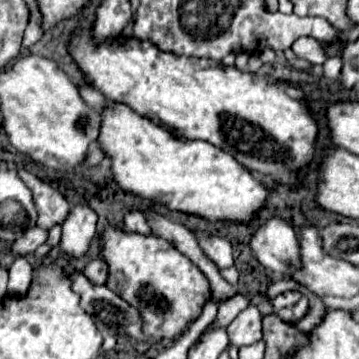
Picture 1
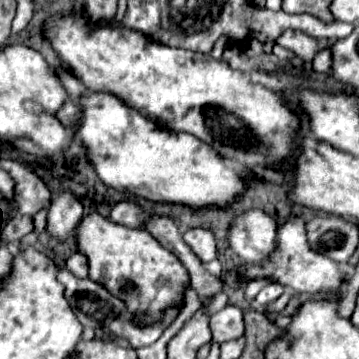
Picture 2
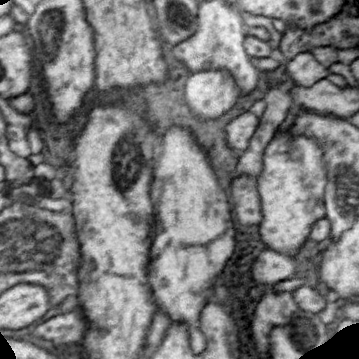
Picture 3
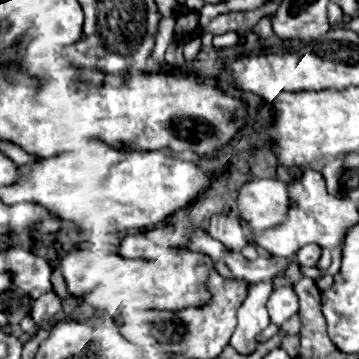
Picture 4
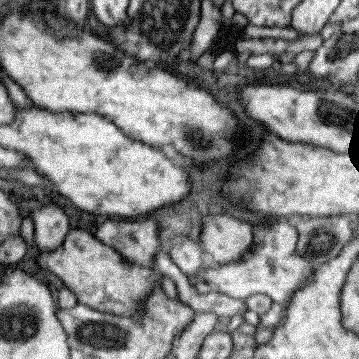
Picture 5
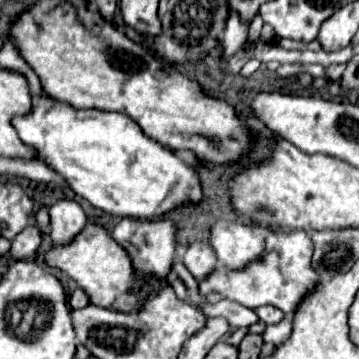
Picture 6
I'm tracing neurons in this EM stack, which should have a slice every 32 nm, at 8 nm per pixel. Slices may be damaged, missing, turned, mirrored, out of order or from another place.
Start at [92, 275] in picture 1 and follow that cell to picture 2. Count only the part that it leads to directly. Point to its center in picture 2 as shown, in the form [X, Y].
[77, 264]

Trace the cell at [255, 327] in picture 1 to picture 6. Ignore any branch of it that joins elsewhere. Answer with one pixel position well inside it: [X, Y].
[222, 356]

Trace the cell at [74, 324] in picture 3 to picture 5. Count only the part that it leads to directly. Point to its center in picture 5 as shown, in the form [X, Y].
[78, 0]

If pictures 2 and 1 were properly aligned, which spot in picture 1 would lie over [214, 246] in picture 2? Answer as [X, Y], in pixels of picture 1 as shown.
[231, 252]

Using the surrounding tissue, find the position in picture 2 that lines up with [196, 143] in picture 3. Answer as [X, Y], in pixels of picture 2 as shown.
[210, 196]

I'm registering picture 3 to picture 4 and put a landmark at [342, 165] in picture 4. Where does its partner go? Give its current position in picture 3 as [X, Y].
[163, 22]

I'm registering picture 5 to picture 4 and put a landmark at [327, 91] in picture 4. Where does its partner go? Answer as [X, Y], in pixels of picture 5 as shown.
[324, 152]

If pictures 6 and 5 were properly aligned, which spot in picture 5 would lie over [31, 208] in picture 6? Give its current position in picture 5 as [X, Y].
[15, 213]

